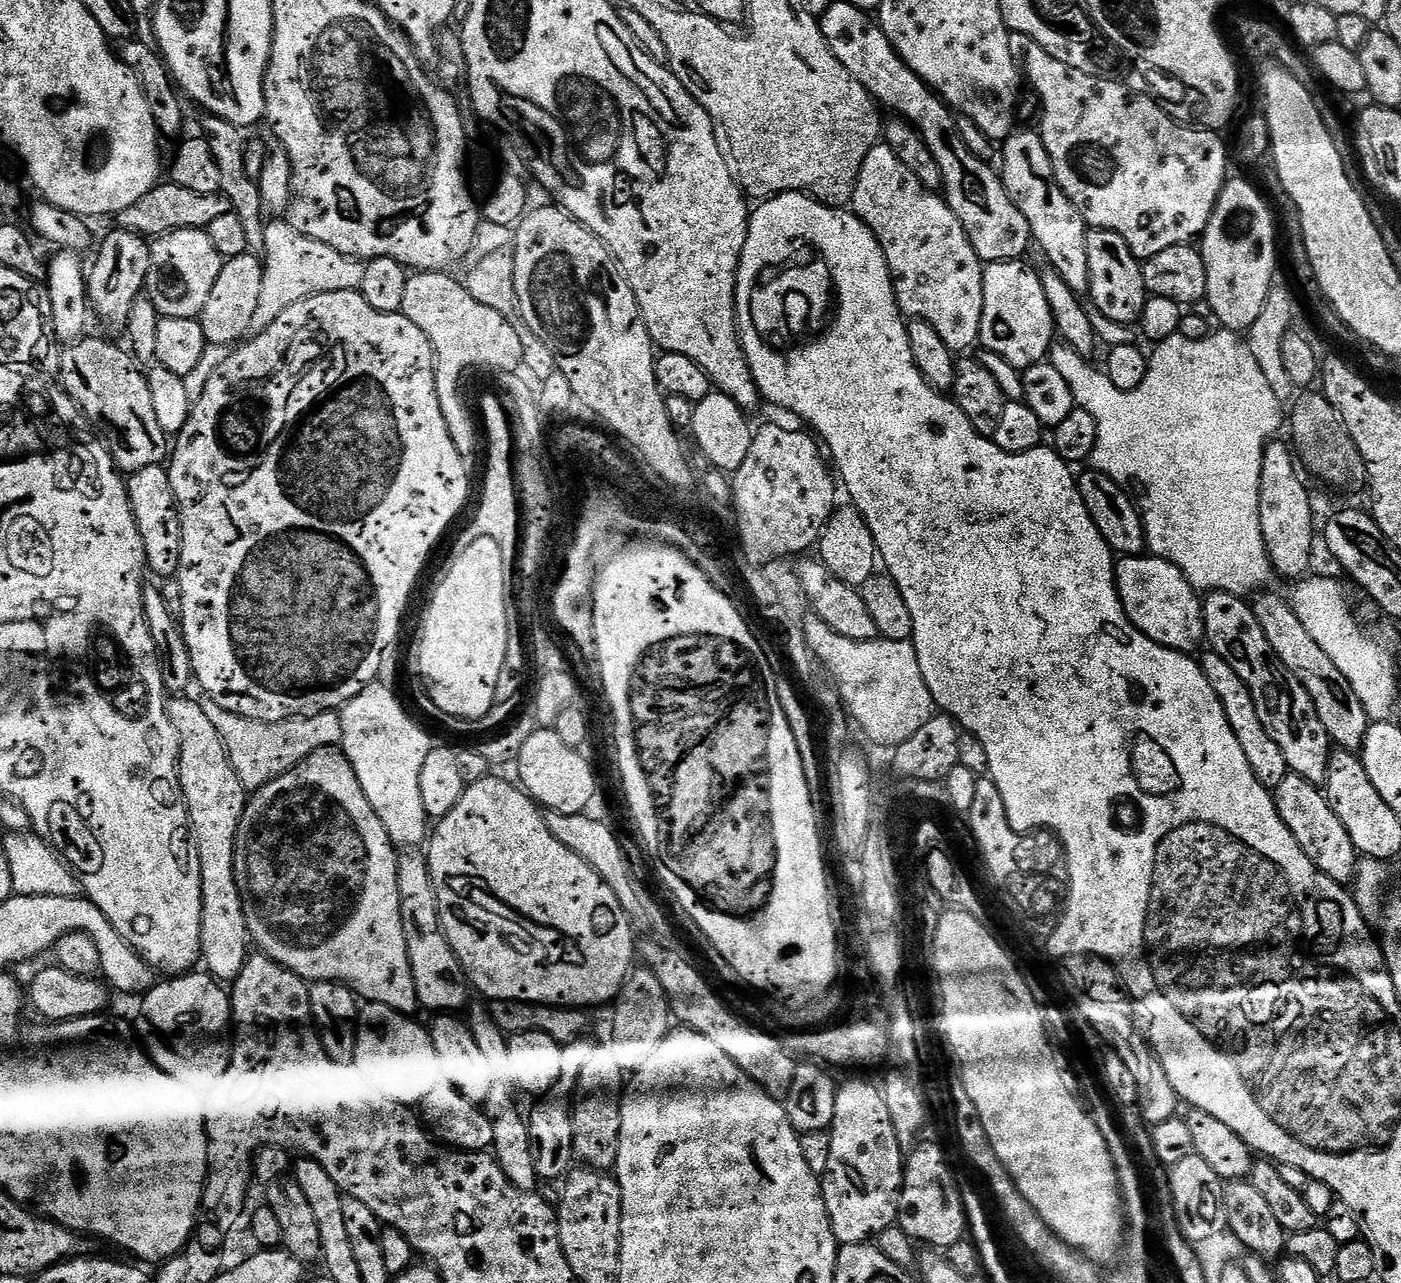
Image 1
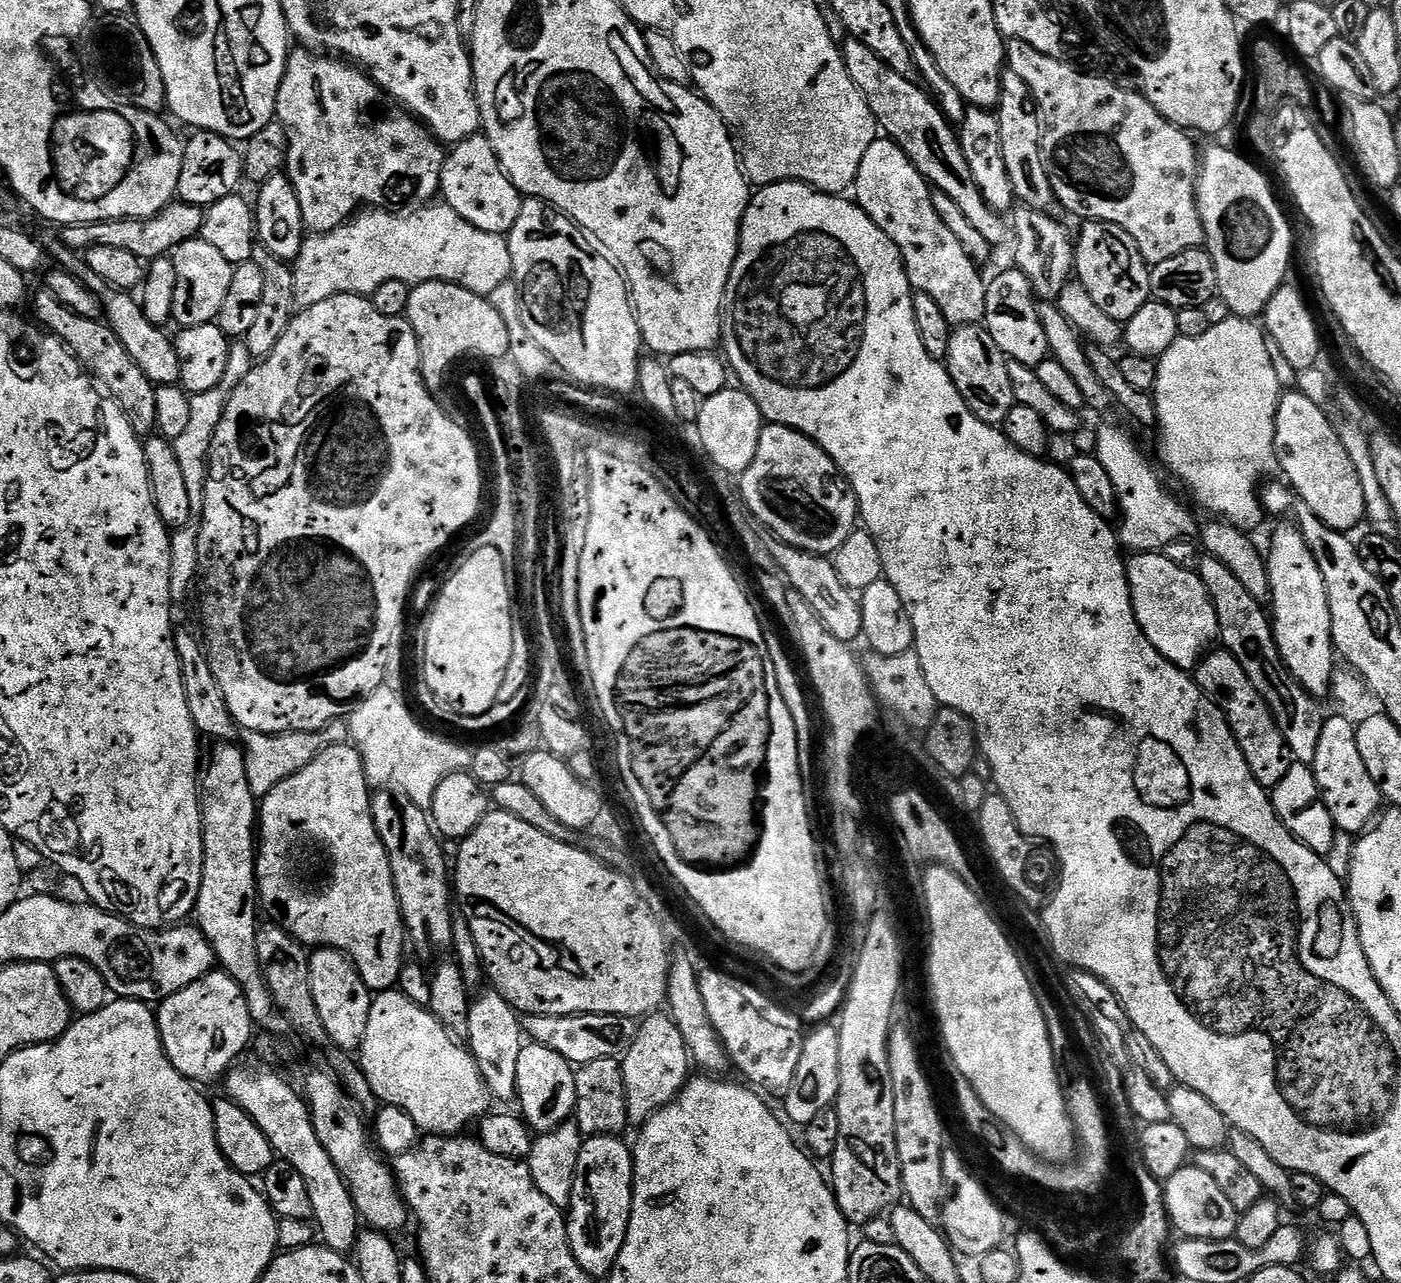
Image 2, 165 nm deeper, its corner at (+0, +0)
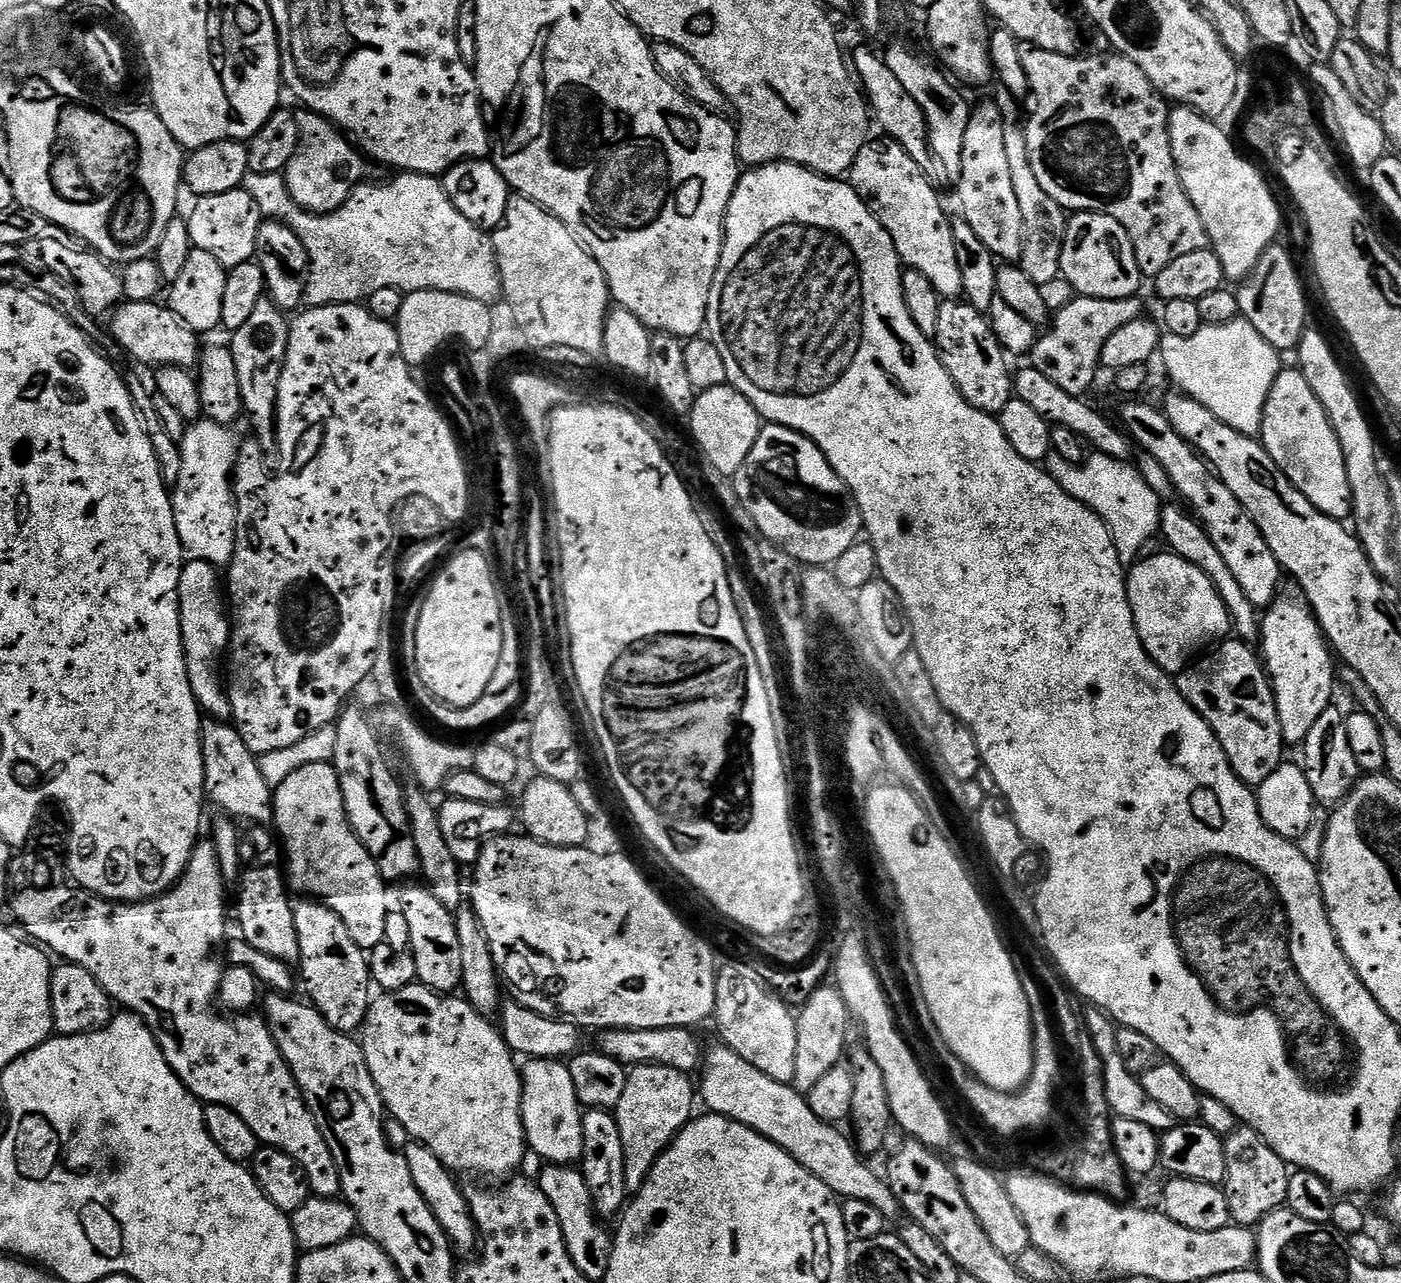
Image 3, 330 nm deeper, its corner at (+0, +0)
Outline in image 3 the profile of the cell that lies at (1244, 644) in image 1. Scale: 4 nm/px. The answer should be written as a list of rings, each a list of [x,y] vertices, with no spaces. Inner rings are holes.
[[[1172,504],[1163,509],[1160,513],[1160,530],[1159,535],[1168,539],[1167,547],[1171,549],[1175,555],[1182,557],[1186,562],[1190,562],[1194,566],[1198,566],[1198,570],[1202,570],[1202,574],[1206,574],[1206,578],[1210,578],[1210,582],[1214,582],[1214,586],[1218,590],[1218,594],[1222,598],[1222,602],[1228,608],[1228,612],[1232,616],[1232,623],[1235,631],[1241,637],[1252,638],[1248,636],[1257,635],[1258,632],[1258,609],[1252,605],[1242,586],[1238,584],[1234,573],[1226,566],[1225,559],[1218,554],[1218,549],[1207,536],[1207,530],[1204,525],[1193,515],[1191,511],[1185,510],[1183,507]]]

